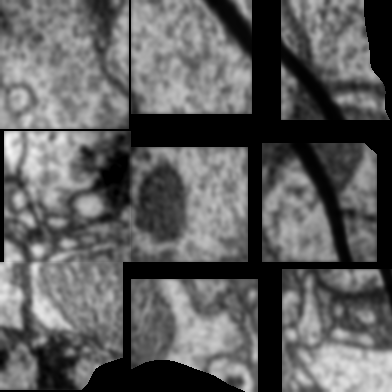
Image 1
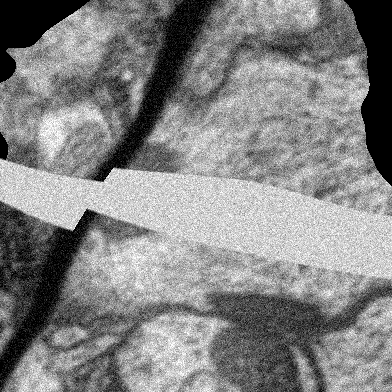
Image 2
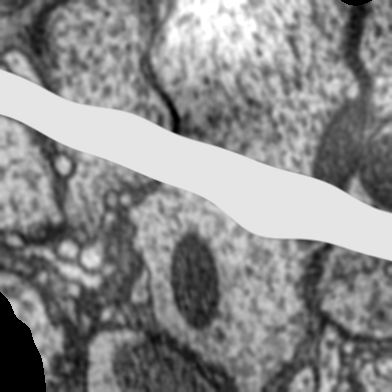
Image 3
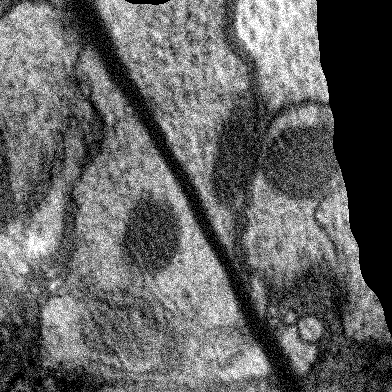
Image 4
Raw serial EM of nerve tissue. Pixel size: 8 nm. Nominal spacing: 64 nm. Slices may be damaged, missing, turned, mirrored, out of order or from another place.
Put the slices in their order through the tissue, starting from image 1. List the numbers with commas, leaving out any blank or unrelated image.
1, 2, 3, 4

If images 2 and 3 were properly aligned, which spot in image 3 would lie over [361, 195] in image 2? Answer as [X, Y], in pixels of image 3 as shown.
[313, 55]

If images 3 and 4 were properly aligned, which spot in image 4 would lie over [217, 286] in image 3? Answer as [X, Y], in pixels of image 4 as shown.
[180, 225]

